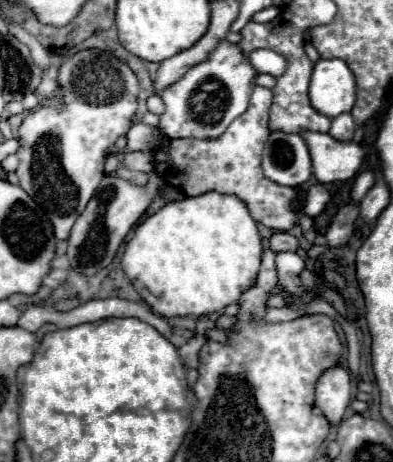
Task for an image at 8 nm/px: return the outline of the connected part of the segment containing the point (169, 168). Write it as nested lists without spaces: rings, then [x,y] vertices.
[[[255,87],[247,111],[229,125],[229,131],[225,131],[225,135],[211,141],[201,139],[163,141],[163,145],[155,153],[155,171],[169,183],[179,185],[177,181],[181,181],[189,197],[197,197],[207,191],[235,195],[245,203],[255,221],[275,231],[291,229],[291,225],[295,225],[297,221],[297,213],[291,207],[291,199],[295,199],[295,189],[269,181],[261,171],[261,153],[271,133],[269,131],[271,101],[273,101],[271,89]]]

